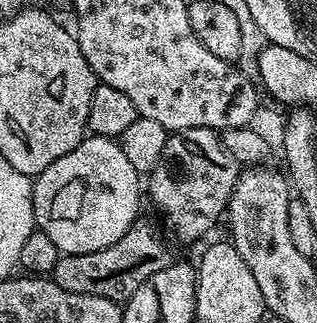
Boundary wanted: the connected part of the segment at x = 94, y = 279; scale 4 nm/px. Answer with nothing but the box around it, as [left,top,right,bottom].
[52,217,172,305]

